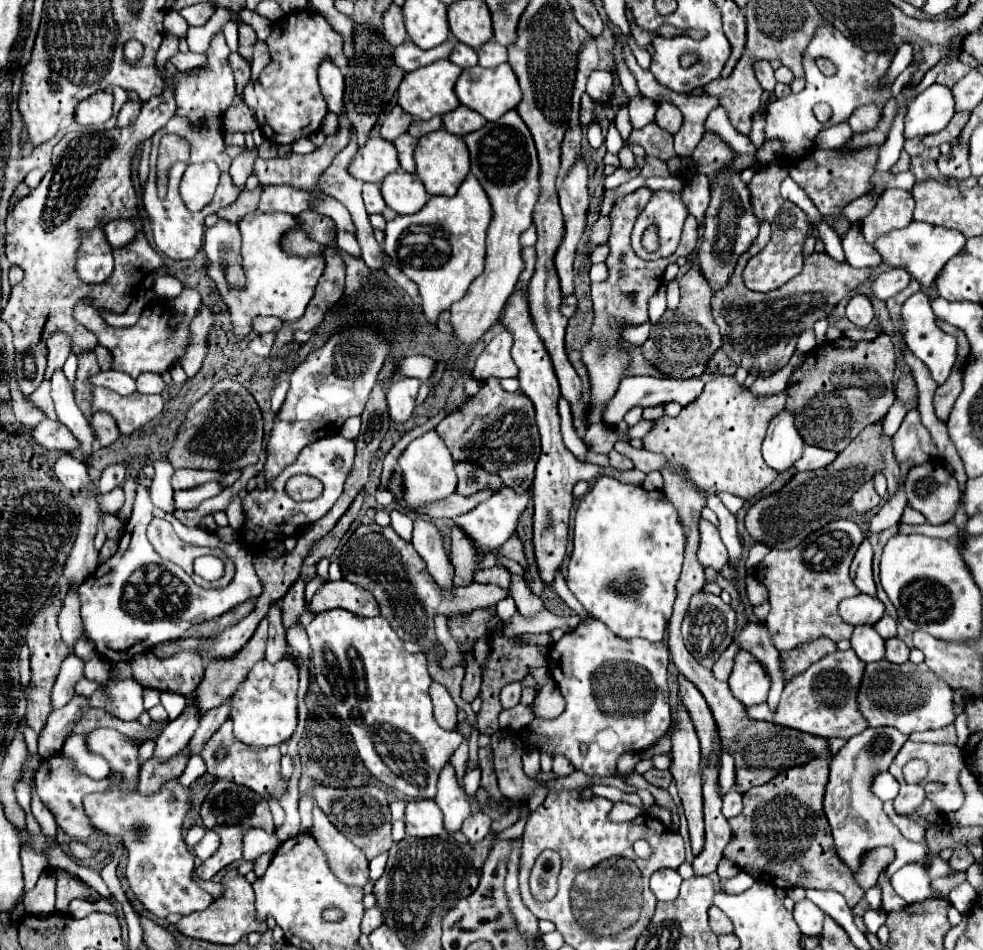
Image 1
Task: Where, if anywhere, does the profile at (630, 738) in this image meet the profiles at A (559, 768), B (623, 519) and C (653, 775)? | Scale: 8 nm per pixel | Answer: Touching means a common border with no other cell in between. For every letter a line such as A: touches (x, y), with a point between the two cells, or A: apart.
A: touches (567, 758)
B: touches (618, 635)
C: apart

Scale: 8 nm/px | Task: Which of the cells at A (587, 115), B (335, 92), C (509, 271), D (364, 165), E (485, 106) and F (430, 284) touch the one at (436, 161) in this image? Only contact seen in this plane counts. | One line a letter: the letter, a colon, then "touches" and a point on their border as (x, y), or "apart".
A: apart
B: apart
C: touches (467, 152)
D: apart
E: apart
F: touches (457, 189)

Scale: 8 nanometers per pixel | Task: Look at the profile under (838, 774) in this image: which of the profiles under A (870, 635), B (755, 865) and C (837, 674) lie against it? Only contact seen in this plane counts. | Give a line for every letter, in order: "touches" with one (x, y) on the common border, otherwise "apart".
A: apart
B: touches (829, 825)
C: touches (856, 734)

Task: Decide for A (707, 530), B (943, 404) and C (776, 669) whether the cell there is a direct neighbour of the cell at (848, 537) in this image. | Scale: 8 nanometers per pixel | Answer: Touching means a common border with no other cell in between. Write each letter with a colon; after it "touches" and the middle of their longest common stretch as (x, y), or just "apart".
A: apart
B: apart
C: touches (771, 638)

